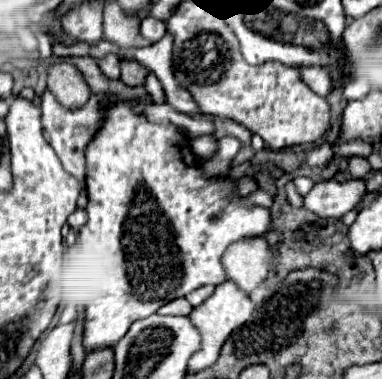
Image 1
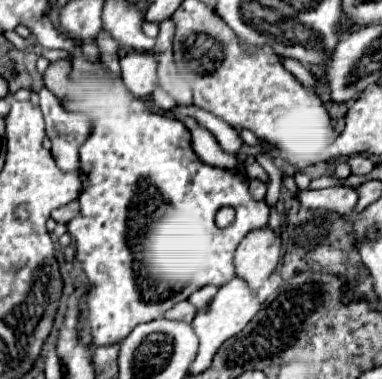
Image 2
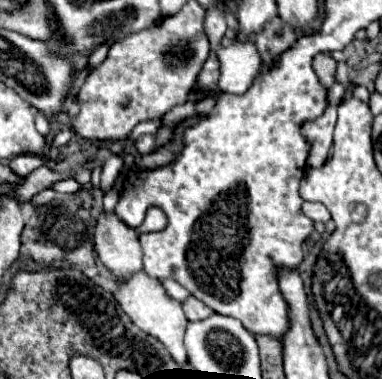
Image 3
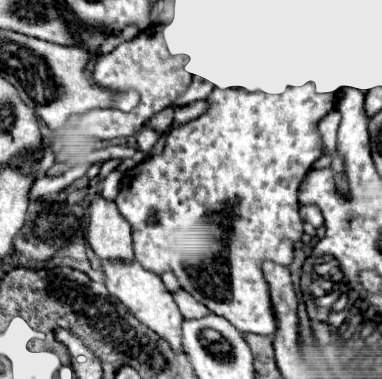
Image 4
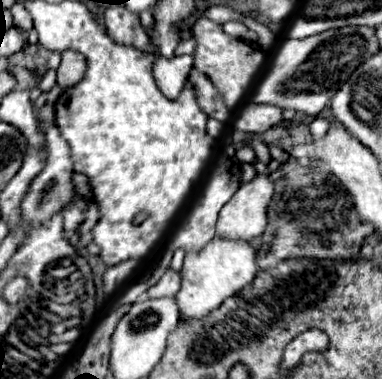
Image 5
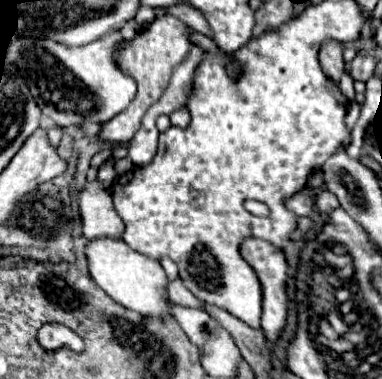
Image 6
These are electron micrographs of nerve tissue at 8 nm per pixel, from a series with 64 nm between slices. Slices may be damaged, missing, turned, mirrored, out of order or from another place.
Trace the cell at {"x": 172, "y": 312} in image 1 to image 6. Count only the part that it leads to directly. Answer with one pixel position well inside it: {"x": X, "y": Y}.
{"x": 180, "y": 295}

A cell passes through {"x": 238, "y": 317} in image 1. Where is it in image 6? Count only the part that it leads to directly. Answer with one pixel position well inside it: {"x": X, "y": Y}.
{"x": 139, "y": 283}

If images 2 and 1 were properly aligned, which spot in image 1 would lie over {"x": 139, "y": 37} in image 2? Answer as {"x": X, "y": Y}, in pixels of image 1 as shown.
{"x": 140, "y": 36}

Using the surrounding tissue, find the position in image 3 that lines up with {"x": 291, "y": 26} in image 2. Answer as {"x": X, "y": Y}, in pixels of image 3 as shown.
{"x": 90, "y": 26}

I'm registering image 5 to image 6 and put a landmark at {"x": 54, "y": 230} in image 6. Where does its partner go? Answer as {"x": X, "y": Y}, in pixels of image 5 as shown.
{"x": 312, "y": 219}

